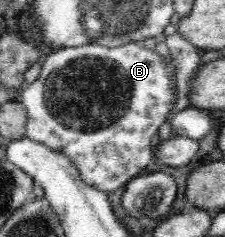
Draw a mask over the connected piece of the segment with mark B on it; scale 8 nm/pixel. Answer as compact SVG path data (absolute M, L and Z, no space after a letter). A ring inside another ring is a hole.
M142 41L121 47L89 43L83 47L52 49L42 62L40 77L20 91L19 101L28 115L26 137L66 155L79 169L83 183L106 193L119 189L153 163L151 139L176 103L175 63L167 63L155 50L146 49Z

